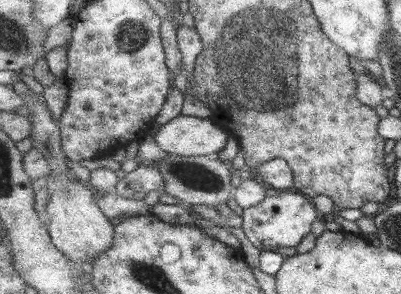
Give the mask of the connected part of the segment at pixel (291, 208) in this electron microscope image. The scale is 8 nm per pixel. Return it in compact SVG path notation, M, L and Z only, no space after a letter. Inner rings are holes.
M297 190L279 192L277 196L267 196L264 202L250 209L245 209L242 215L245 223L245 232L257 249L277 250L279 246L296 248L311 232L315 220L321 218L313 200Z

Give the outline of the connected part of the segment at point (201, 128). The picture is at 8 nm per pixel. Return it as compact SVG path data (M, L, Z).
M183 116L163 125L153 136L165 152L177 156L214 156L227 146L230 134L210 118Z

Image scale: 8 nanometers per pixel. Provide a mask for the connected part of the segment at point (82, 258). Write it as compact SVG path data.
M72 184L68 188L68 192L58 190L50 200L49 206L46 207L46 214L53 244L65 253L73 263L81 265L87 261L92 264L95 257L99 257L101 253L113 248L113 243L116 240L115 221L104 213L104 210L96 202L96 196L89 188L85 188L84 184Z

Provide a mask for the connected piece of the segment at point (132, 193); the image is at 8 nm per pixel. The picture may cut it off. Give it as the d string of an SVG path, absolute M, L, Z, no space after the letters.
M142 163L133 172L126 172L121 180L115 180L113 190L127 199L143 200L149 192L164 192L163 174L151 163Z

